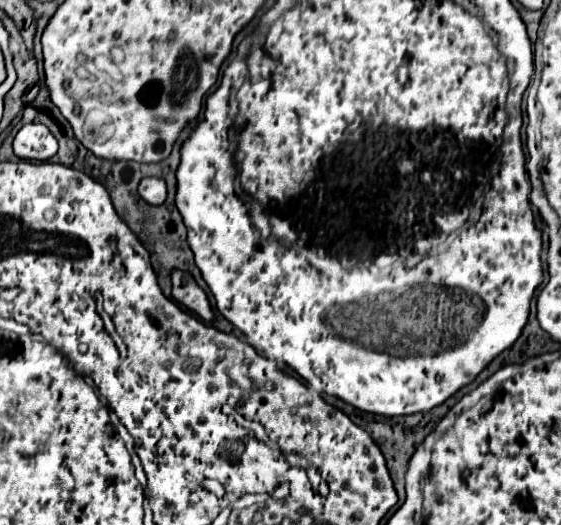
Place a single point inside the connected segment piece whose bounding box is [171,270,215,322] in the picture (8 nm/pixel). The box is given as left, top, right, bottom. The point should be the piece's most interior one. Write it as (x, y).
(185, 290)

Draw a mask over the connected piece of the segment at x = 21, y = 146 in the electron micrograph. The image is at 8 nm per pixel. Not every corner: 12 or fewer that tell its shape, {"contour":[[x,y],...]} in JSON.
{"contour":[[25,124],[13,140],[15,156],[49,160],[57,140],[43,124]]}

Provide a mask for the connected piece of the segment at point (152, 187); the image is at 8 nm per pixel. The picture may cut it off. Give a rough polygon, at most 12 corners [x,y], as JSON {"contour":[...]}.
{"contour":[[143,178],[139,194],[159,206],[167,198],[163,178]]}

